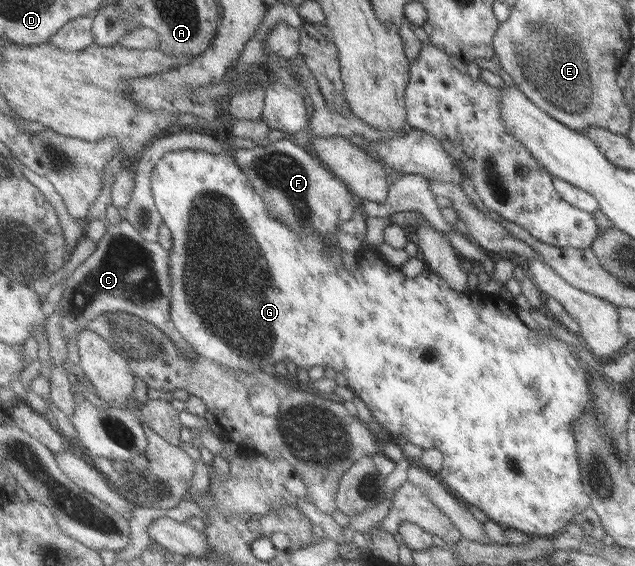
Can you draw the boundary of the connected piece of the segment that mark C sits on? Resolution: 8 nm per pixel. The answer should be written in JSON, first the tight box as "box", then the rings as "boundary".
{"box":[58,216,196,355],"boundary":[[[99,216],[98,219],[108,225],[106,233],[97,242],[97,247],[75,271],[63,281],[66,285],[66,294],[58,302],[64,309],[62,316],[62,329],[66,338],[78,336],[84,329],[88,328],[90,321],[103,315],[125,316],[127,314],[135,315],[155,325],[164,335],[168,335],[174,345],[186,353],[186,355],[196,355],[194,348],[182,337],[182,333],[176,329],[172,321],[172,280],[169,269],[169,251],[164,249],[160,243],[146,241],[142,234],[134,228],[130,222],[122,219],[118,224],[112,224],[105,216]]]}

